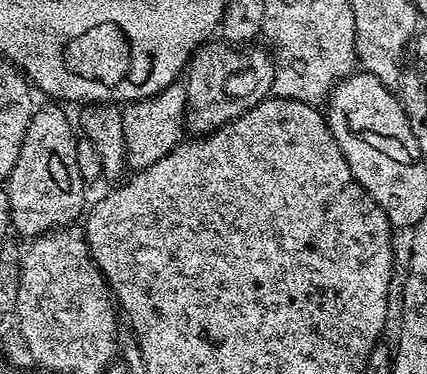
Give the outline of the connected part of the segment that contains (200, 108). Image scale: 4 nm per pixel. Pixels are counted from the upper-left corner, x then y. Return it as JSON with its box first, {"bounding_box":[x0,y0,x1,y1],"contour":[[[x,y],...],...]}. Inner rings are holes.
{"bounding_box":[185,42,275,134],"contour":[[[208,42],[191,54],[191,63],[185,69],[187,86],[187,114],[185,128],[191,134],[216,132],[221,126],[233,122],[241,114],[245,114],[253,106],[268,99],[272,95],[271,87],[275,77],[275,62],[272,53],[266,47],[236,46],[226,42]]]}

